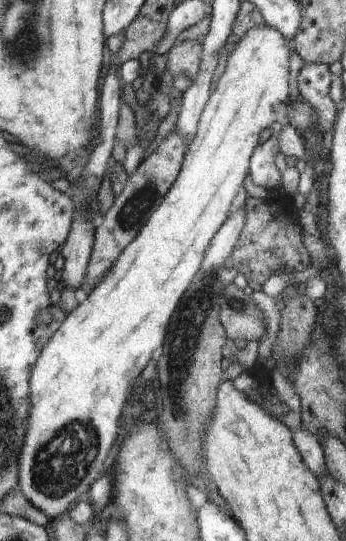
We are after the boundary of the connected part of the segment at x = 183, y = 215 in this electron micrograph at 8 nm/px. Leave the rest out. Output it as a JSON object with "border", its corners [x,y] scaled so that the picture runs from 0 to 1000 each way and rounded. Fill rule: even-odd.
{"border":[[[760,44],[754,50],[728,52],[699,72],[685,78],[676,91],[662,98],[647,137],[633,144],[621,170],[601,181],[598,192],[587,201],[572,226],[572,242],[555,259],[546,274],[532,285],[523,314],[500,338],[500,344],[471,364],[465,377],[457,377],[454,388],[431,401],[416,420],[396,431],[396,436],[358,458],[358,464],[338,475],[321,503],[309,506],[301,518],[260,540],[249,553],[225,564],[182,590],[182,595],[162,606],[153,621],[130,634],[118,645],[107,669],[95,675],[84,702],[84,780],[69,806],[69,819],[52,839],[52,900],[66,917],[107,943],[136,952],[147,963],[168,961],[194,948],[194,943],[223,924],[251,915],[257,904],[275,887],[289,882],[289,869],[298,854],[315,843],[315,832],[327,828],[338,802],[347,795],[353,762],[364,750],[364,739],[382,723],[382,713],[393,708],[410,684],[436,662],[468,654],[471,627],[486,608],[488,590],[517,555],[546,532],[552,521],[569,512],[569,501],[587,481],[592,464],[610,447],[616,436],[653,409],[656,392],[668,381],[673,366],[699,349],[699,336],[720,314],[720,301],[731,279],[743,274],[749,244],[763,237],[783,237],[795,227],[824,222],[838,200],[835,174],[835,92],[824,79],[824,68],[801,55],[772,50]]]}

